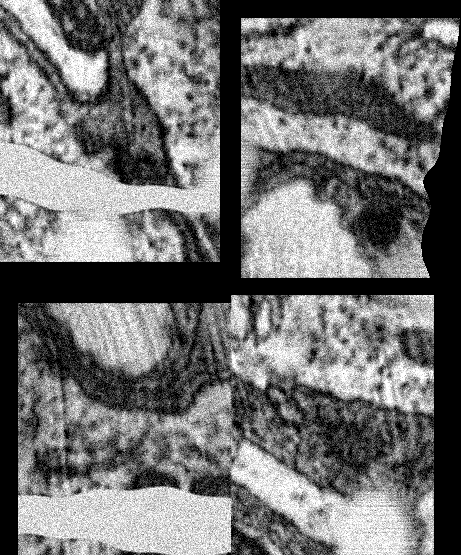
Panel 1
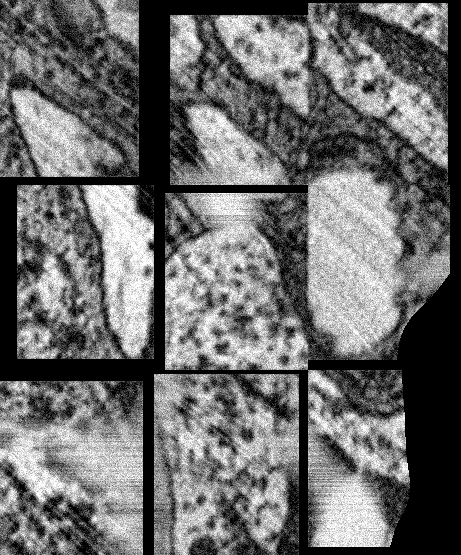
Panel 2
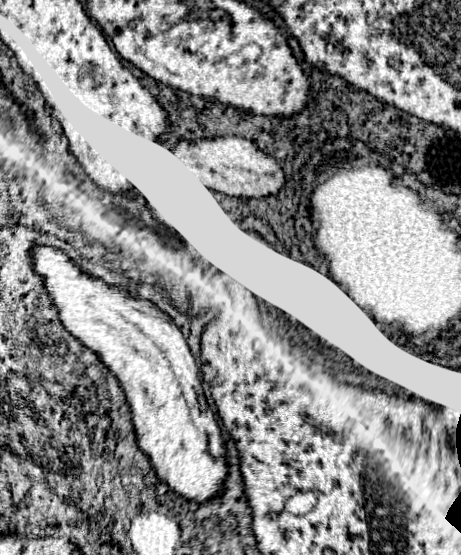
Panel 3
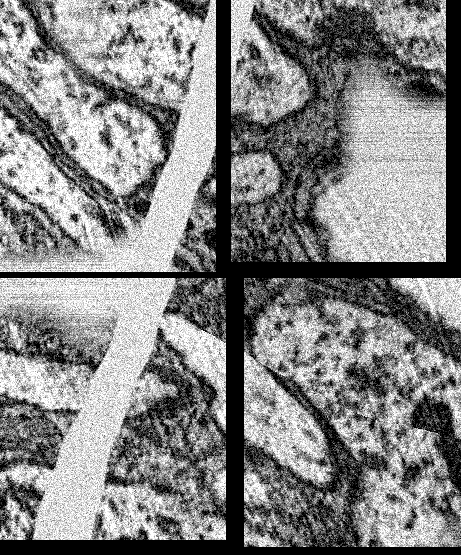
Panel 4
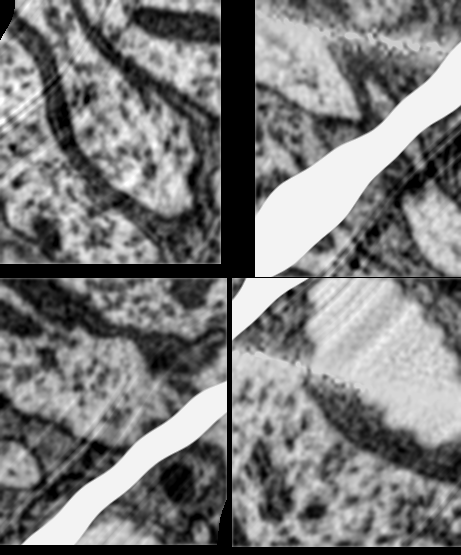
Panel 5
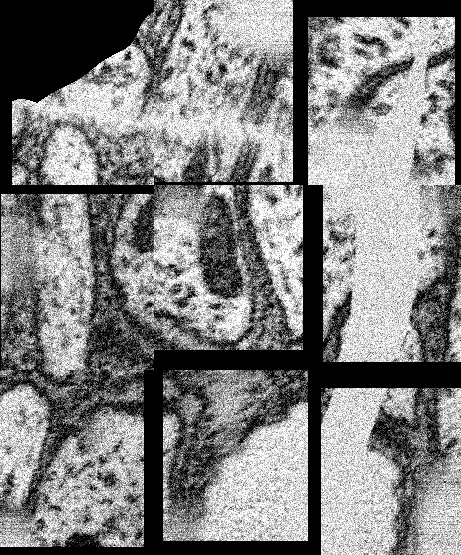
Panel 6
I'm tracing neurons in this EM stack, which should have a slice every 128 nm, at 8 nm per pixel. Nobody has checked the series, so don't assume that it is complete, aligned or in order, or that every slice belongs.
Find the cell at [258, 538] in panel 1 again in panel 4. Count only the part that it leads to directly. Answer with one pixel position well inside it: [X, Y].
[263, 411]

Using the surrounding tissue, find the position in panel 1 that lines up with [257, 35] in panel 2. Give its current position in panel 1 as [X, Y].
[312, 412]

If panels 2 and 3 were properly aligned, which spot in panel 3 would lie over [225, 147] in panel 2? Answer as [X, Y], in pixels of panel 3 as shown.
[184, 153]

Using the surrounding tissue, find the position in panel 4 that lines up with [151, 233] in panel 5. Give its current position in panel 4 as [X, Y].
[199, 243]

